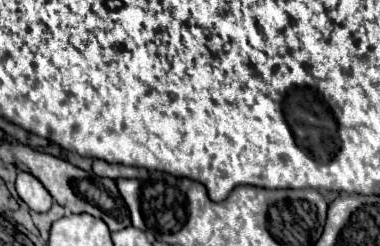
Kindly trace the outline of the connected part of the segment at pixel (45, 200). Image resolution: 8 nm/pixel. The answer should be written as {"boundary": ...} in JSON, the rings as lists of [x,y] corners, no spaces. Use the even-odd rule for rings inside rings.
{"boundary":[[[18,172],[16,190],[18,190],[18,196],[28,204],[30,210],[34,210],[34,212],[48,212],[50,210],[52,196],[48,194],[44,184],[36,176],[32,176],[28,172]]]}

